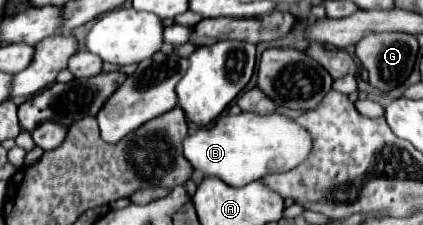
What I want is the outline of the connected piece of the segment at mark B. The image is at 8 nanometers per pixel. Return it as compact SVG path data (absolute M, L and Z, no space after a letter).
M220 115L212 125L198 127L182 141L184 157L194 171L206 177L218 177L230 187L244 187L268 173L284 173L300 165L310 149L312 139L308 131L298 127L290 117L272 115Z

